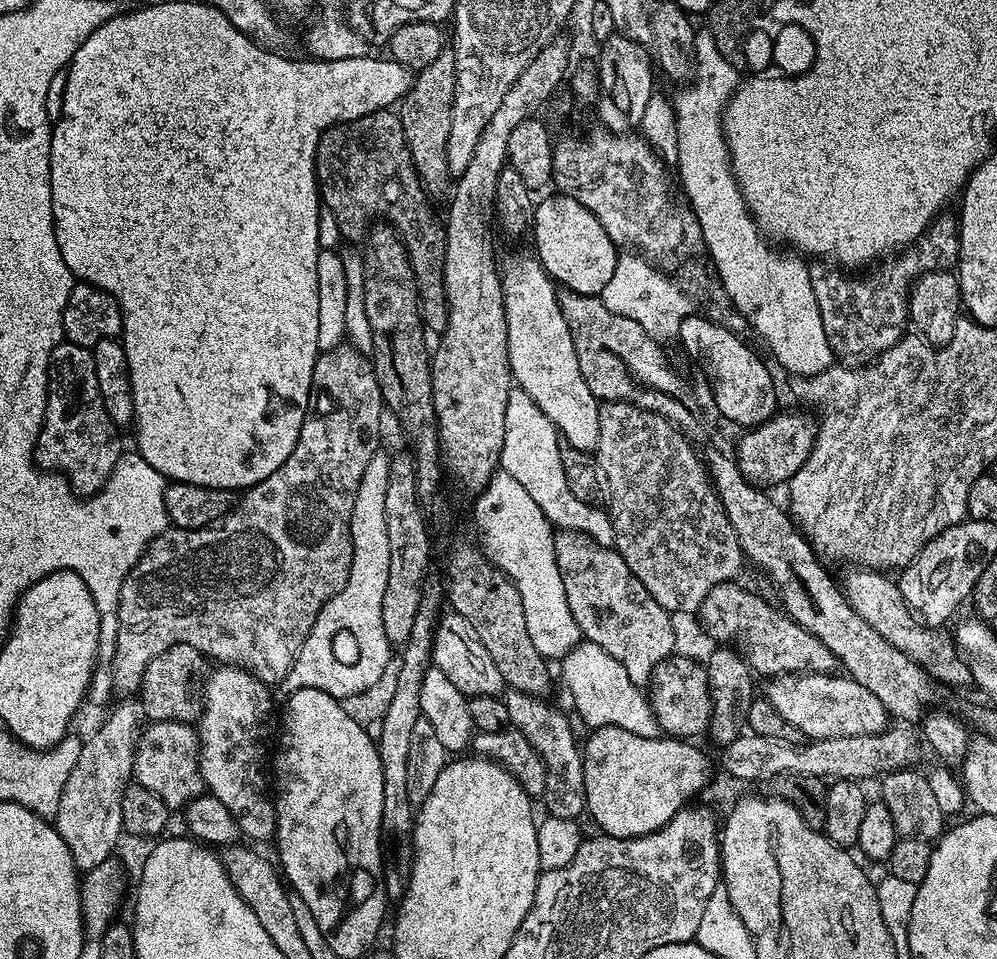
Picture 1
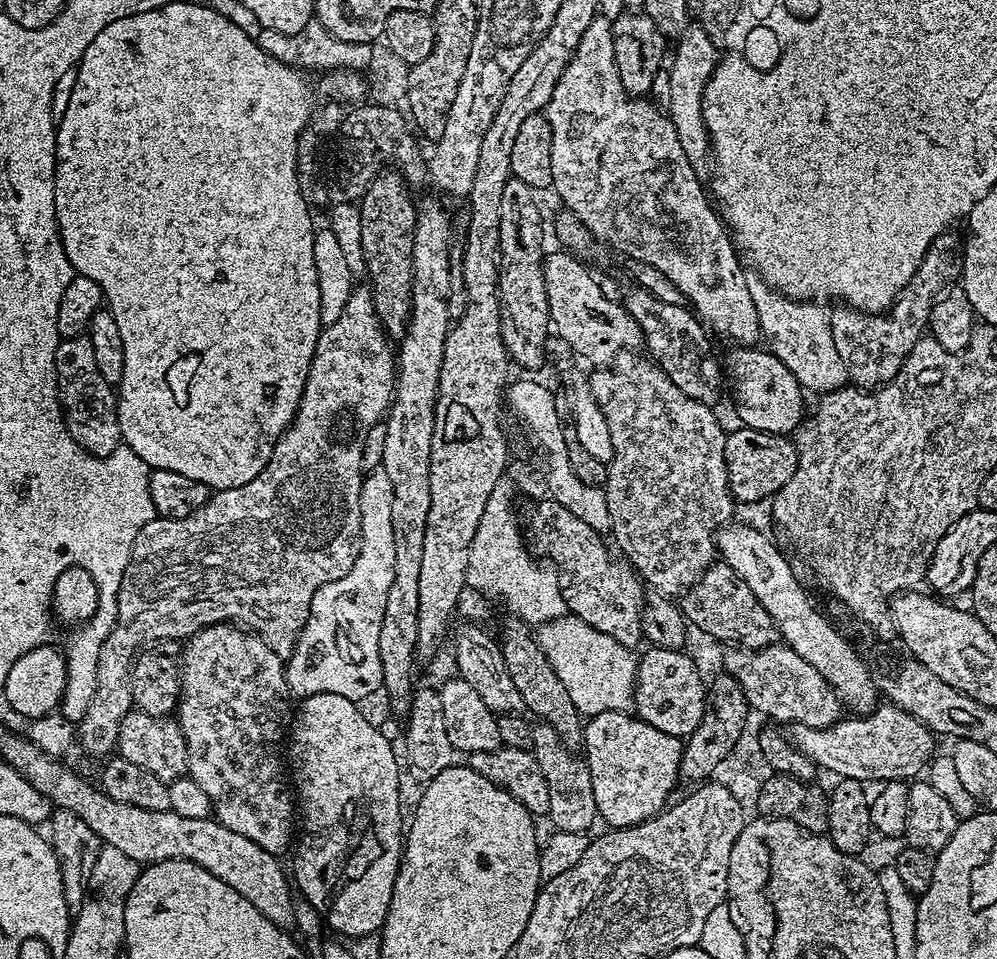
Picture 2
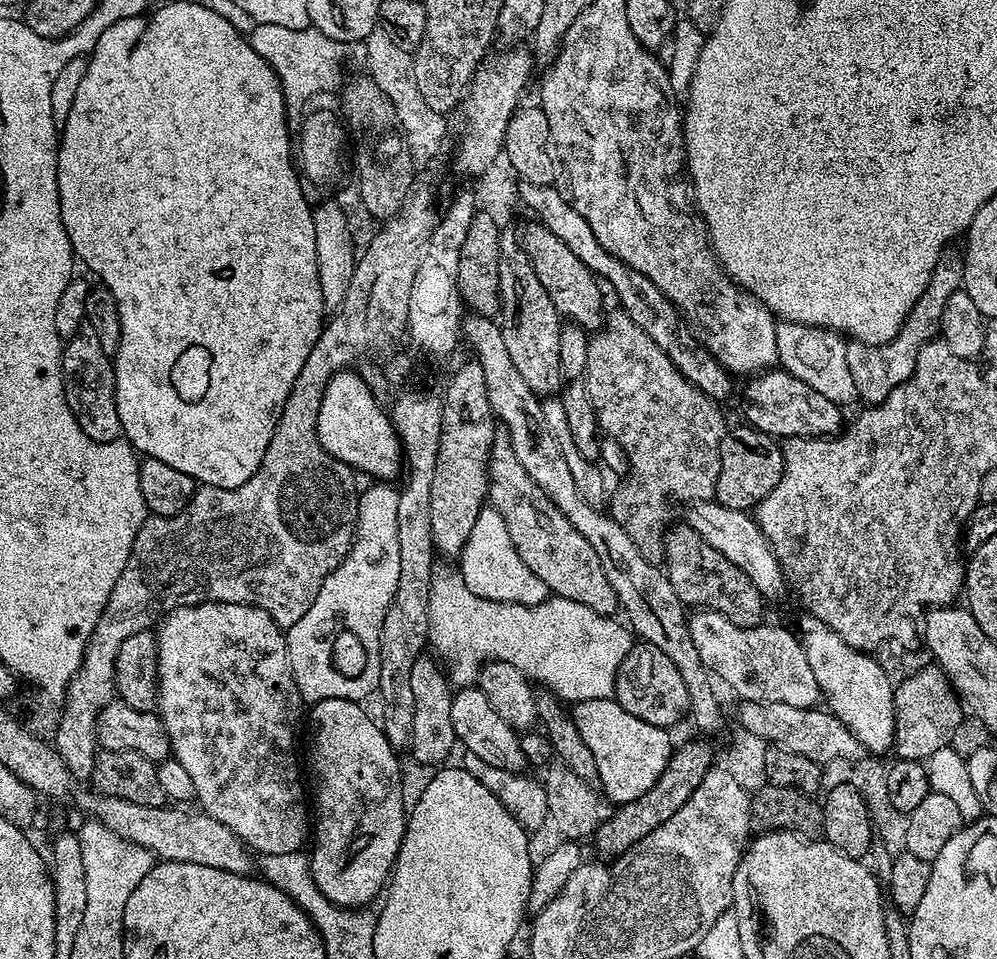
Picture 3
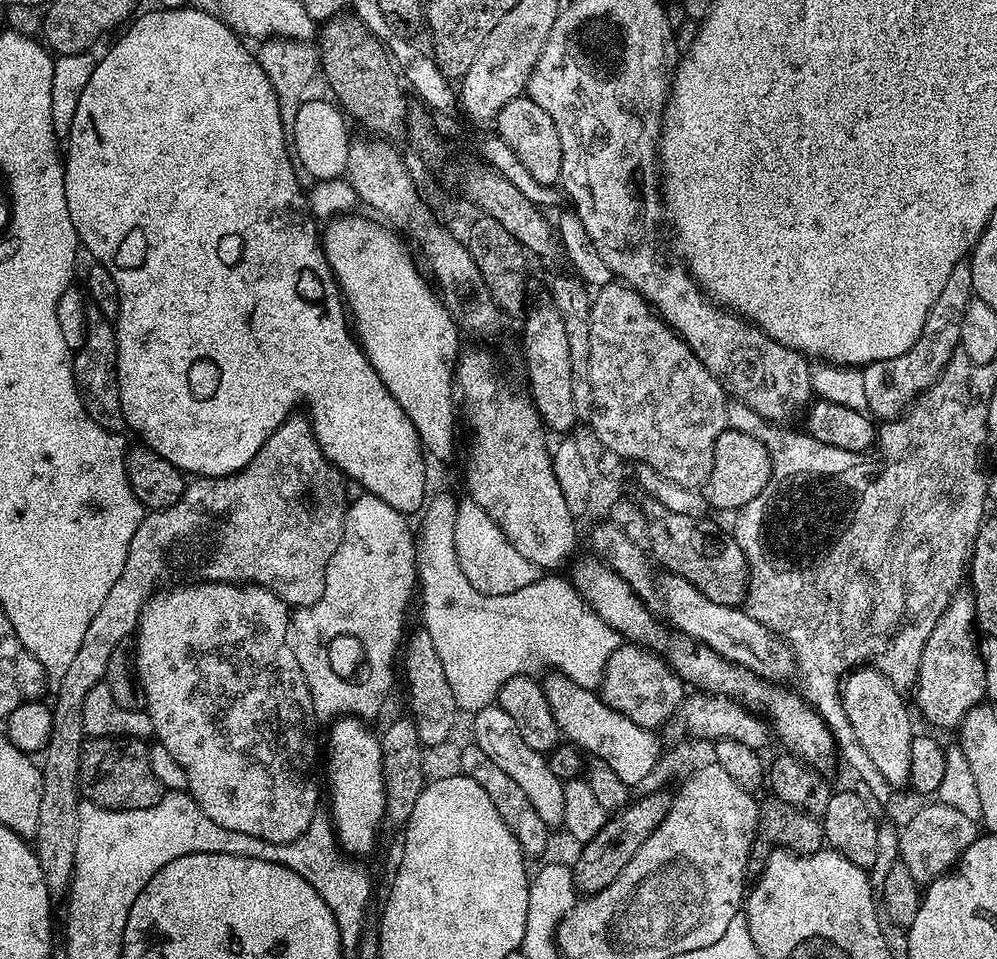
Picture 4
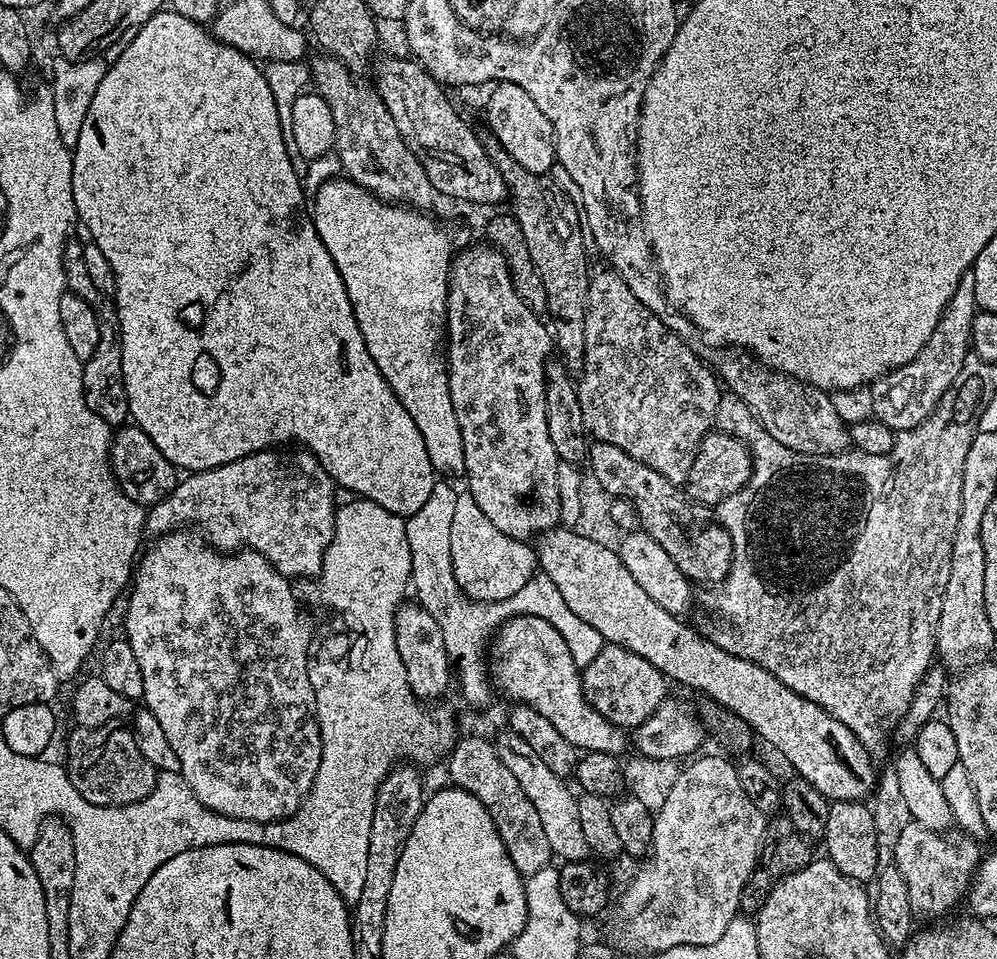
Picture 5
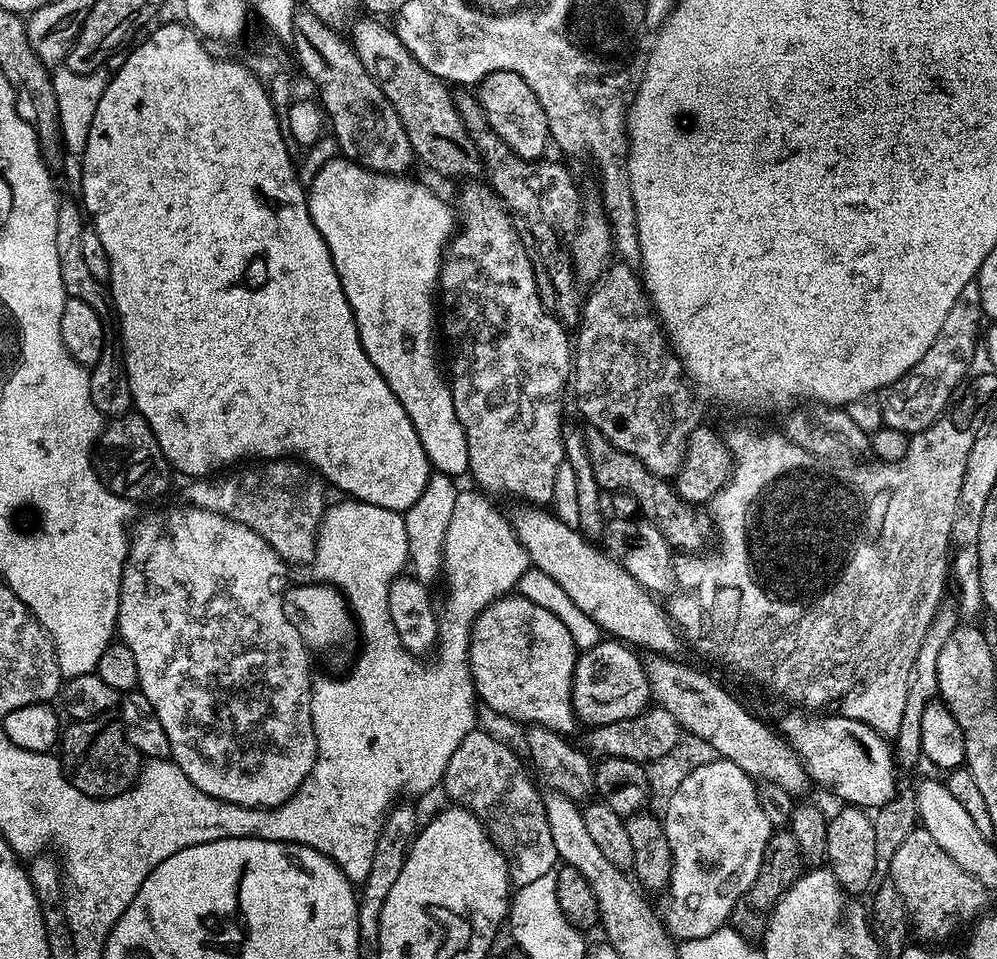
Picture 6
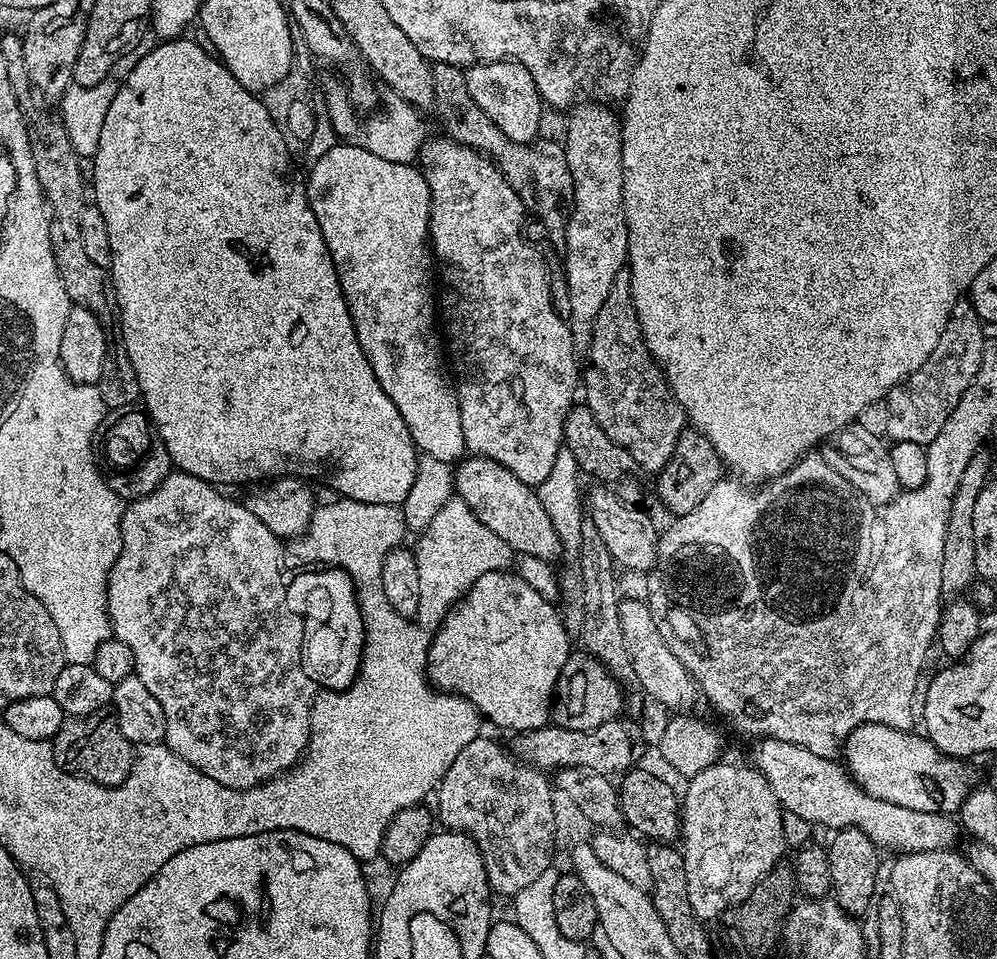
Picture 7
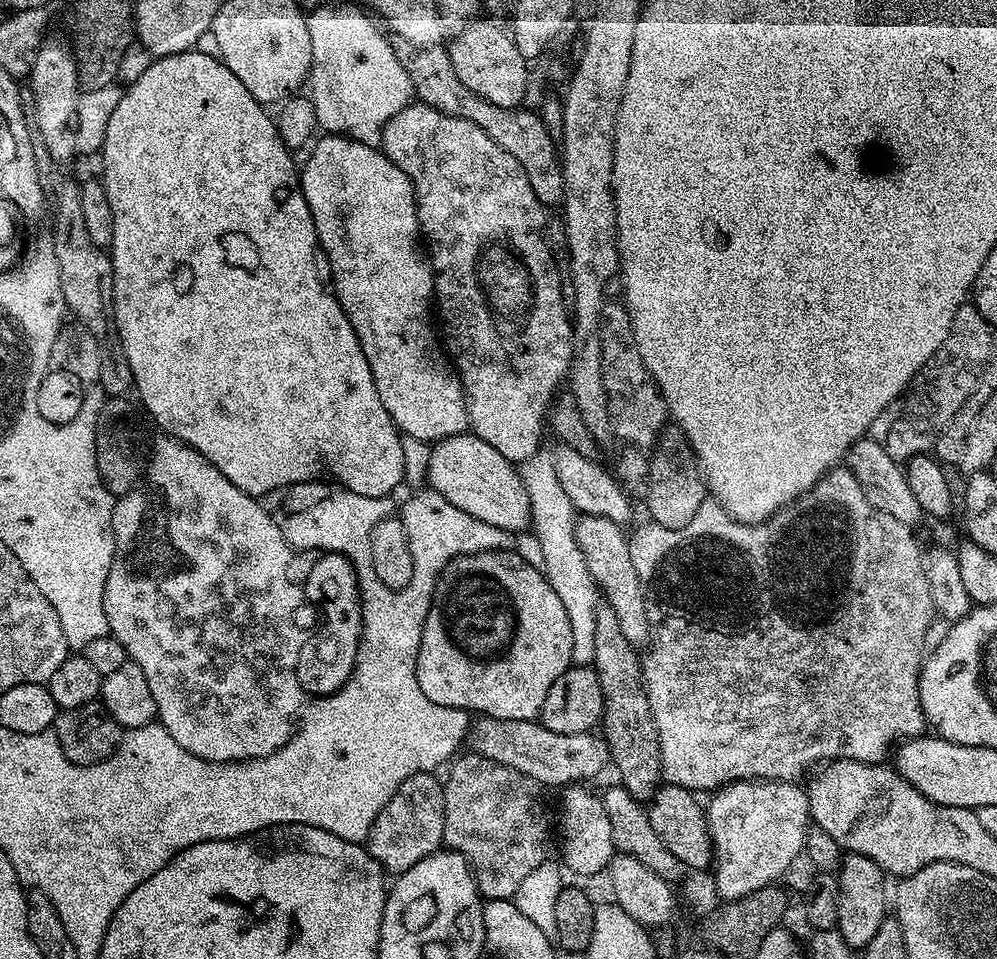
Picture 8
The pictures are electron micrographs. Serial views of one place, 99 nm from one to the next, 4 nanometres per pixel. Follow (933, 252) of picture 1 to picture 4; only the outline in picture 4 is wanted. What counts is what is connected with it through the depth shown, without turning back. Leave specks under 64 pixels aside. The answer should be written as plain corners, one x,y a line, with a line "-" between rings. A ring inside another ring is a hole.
971,263
956,264
954,270
950,270
950,278
946,278
946,286
942,286
942,294
938,294
938,298
934,298
934,306
930,306
930,314
922,326
918,342
914,342
914,346
910,346
910,350
898,358
863,365
866,409
877,421
894,420
908,411
916,397
939,380
951,365
948,363
952,360
952,351
955,353
960,347
960,317
973,296

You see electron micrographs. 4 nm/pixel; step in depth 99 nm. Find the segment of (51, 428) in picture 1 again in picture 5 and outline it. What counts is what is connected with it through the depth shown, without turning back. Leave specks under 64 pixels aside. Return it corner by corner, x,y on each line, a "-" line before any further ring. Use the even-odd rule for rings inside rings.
76,238
69,239
64,246
64,282
67,291
72,292
82,302
90,302
90,306
96,312
98,318
98,350
84,364
84,397
86,406
102,422
110,426
120,426
129,419
128,399
126,398
126,382
122,378
122,350
120,349
120,323
116,320
116,306
109,297
94,286
90,279
90,273
86,270
86,258
84,257
84,244
76,241

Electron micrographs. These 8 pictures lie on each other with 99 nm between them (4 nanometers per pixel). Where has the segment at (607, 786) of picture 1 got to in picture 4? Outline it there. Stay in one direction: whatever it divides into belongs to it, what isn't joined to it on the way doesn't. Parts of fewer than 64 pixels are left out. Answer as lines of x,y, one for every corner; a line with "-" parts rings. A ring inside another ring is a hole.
545,675
542,687
554,714
554,722
559,726
565,741
585,753
588,751
589,757
606,762
606,766
610,766
610,770
614,770
614,774
629,786
642,783
651,772
653,775
657,771
662,747
656,741
655,731
638,726
638,722
630,722
626,714
618,714
606,706
606,702
593,689
578,686
565,676

